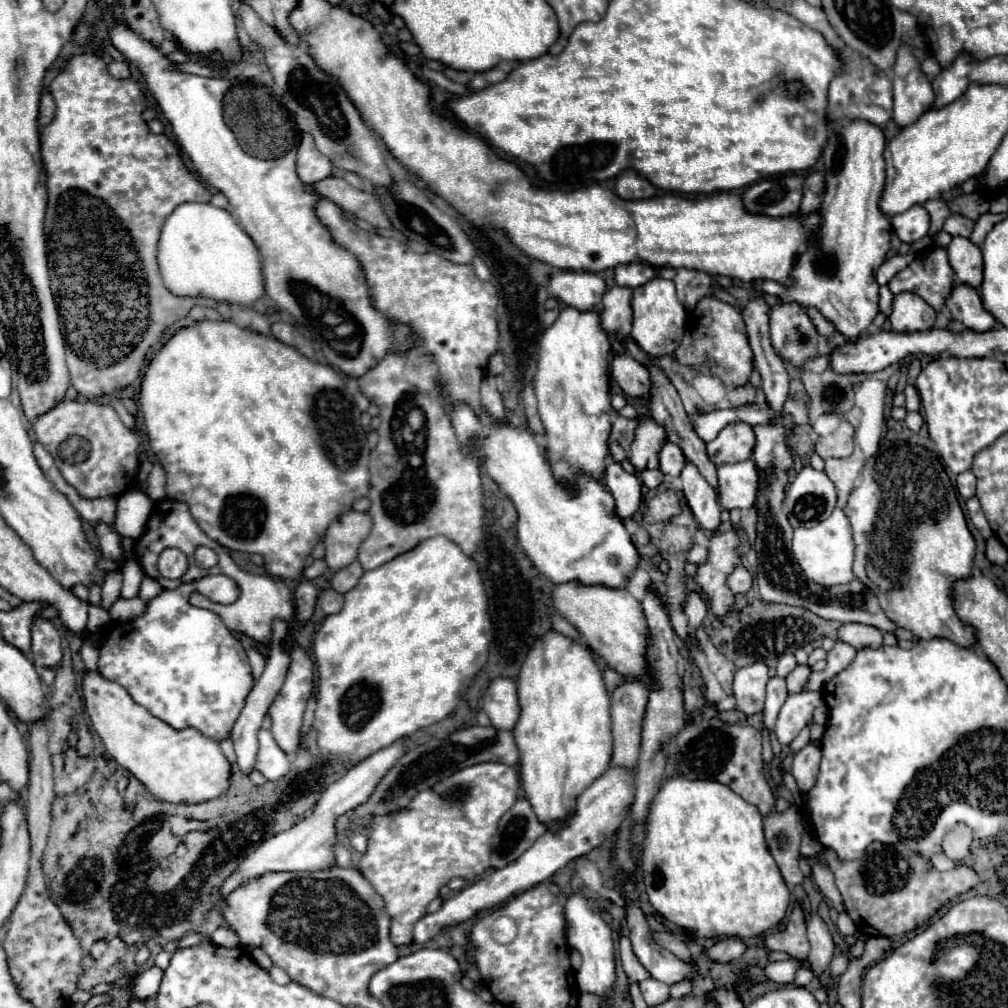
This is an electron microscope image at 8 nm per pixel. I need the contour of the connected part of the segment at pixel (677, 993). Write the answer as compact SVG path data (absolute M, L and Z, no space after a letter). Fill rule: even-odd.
M684 980L684 982L678 982L670 988L670 996L672 998L682 998L682 996L690 996L692 994L692 982Z

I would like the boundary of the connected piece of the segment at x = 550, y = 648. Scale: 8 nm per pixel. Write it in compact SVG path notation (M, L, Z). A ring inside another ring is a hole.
M548 630L544 636L534 640L516 678L516 686L520 698L520 718L514 726L514 740L520 750L522 788L536 816L546 822L548 828L558 828L564 818L574 812L578 794L582 794L610 766L610 694L604 686L602 668L594 658L594 650L556 630Z

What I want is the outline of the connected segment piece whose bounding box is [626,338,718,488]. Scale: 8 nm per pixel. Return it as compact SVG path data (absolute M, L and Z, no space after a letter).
M626 338L626 350L628 350L628 354L630 354L632 358L636 358L636 360L642 362L644 366L648 366L648 370L650 370L650 374L652 374L652 384L654 384L654 388L652 388L652 396L650 396L650 412L652 412L652 418L658 420L658 424L662 424L662 428L666 428L666 440L672 442L672 444L678 444L678 448L682 448L684 456L686 456L692 464L698 466L700 474L708 480L708 484L716 488L716 480L718 480L718 478L716 478L716 468L714 468L714 464L708 460L708 456L706 456L706 444L704 444L704 442L698 438L698 434L694 432L694 426L692 426L692 422L690 422L686 410L684 410L684 406L682 406L682 402L680 402L680 396L678 396L676 388L670 384L670 380L666 378L666 374L664 374L660 368L656 368L656 366L650 364L650 356L648 356L646 352L642 352L642 348L638 348L638 344L636 344L632 338Z

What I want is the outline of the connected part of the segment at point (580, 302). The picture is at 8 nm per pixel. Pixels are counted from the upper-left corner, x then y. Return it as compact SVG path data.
M556 272L548 280L548 294L578 310L602 306L606 284L592 272Z

